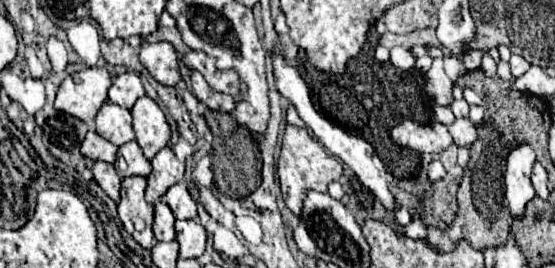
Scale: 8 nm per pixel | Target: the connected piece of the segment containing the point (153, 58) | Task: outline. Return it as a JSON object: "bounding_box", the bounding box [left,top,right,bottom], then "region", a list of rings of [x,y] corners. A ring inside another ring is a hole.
{"bounding_box":[139,42,181,86],"region":[[[145,42],[139,54],[141,64],[149,70],[149,74],[163,86],[177,86],[181,80],[177,52],[169,42]]]}

